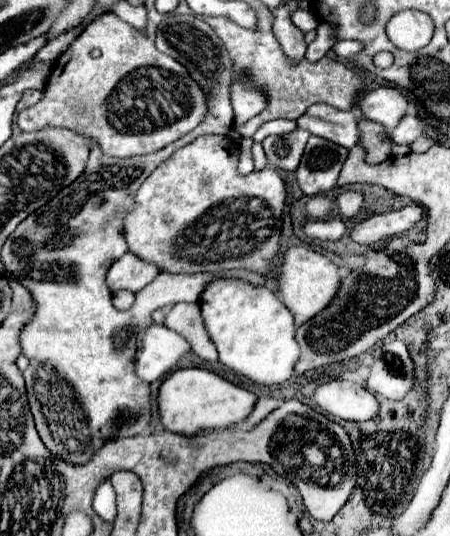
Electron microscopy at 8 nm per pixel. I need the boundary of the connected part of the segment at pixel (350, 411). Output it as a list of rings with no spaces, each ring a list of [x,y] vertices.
[[[335,379],[317,387],[313,403],[315,407],[323,409],[325,415],[343,417],[357,423],[369,421],[379,415],[379,401],[375,399],[375,395],[353,381]]]

